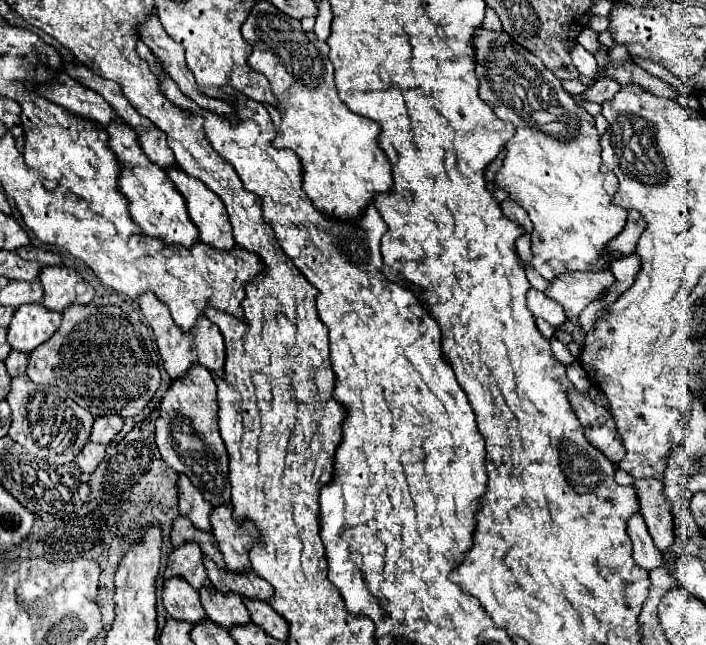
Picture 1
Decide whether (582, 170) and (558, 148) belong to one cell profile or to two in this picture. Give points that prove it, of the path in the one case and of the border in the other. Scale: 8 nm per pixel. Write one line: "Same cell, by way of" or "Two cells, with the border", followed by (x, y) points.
Same cell, by way of (570, 157)

